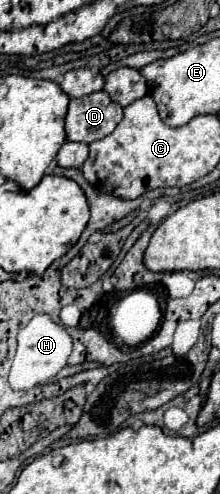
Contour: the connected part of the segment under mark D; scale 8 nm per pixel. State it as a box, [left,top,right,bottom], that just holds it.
[65,90,123,144]

